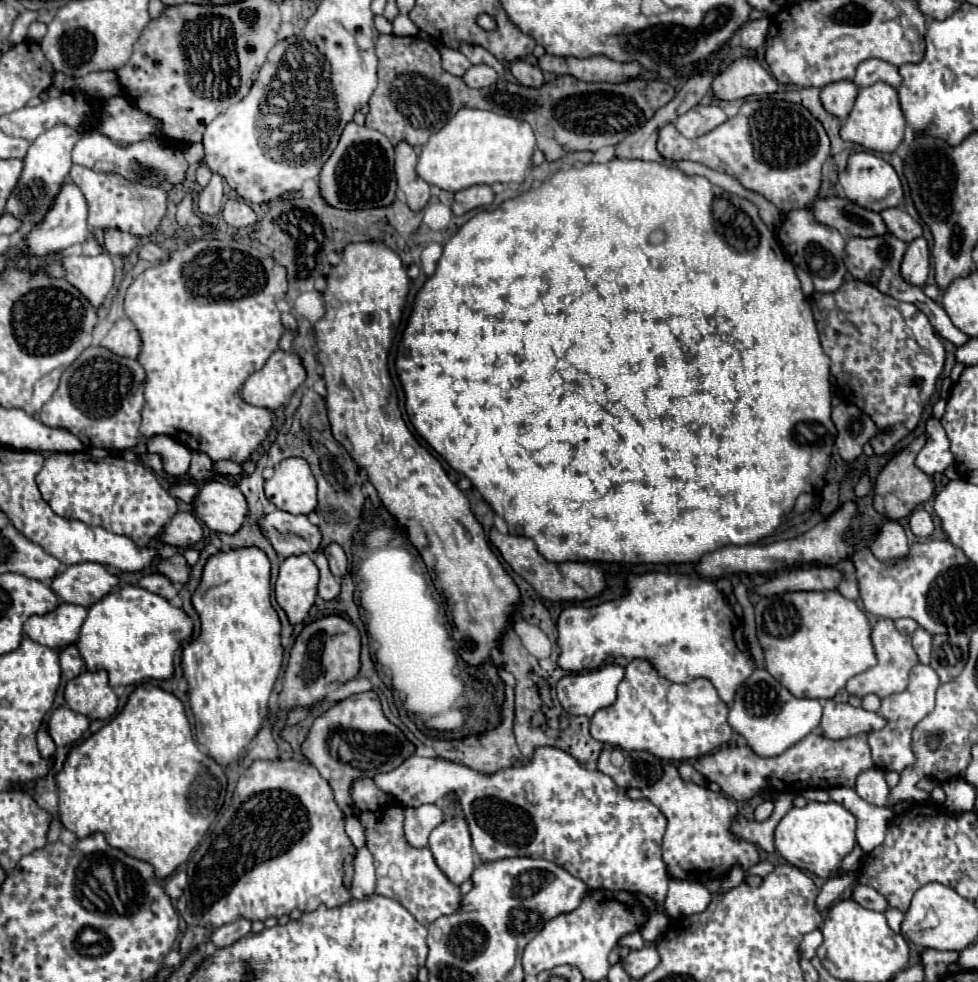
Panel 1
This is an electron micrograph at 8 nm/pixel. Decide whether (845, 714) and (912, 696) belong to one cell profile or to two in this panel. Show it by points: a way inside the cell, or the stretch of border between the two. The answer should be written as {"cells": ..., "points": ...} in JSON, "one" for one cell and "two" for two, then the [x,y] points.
{"cells":"two","points":[[867,733],[881,730],[884,726],[887,726],[887,720],[882,718],[877,712]]}

